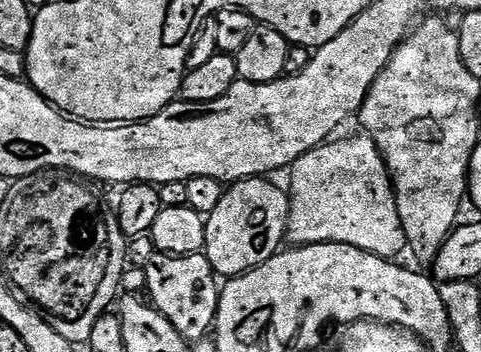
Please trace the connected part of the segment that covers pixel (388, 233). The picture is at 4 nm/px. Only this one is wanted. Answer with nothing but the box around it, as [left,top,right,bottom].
[286,134,407,258]

